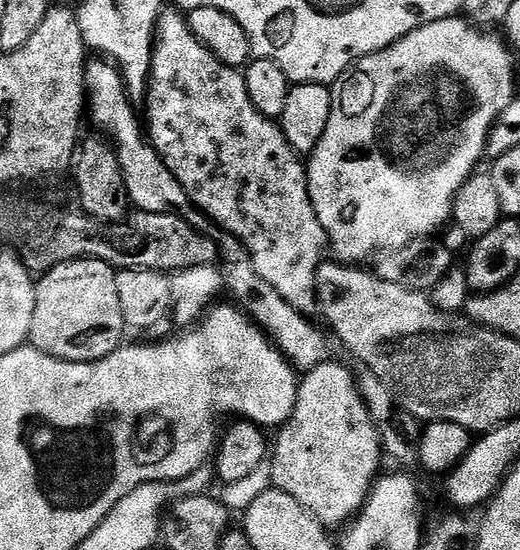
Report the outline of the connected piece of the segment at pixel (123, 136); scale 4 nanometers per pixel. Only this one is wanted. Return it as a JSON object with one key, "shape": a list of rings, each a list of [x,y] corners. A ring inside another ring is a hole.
{"shape":[[[94,57],[86,64],[85,102],[88,104],[89,117],[91,115],[95,125],[99,127],[97,130],[113,144],[118,155],[129,202],[144,213],[168,213],[180,217],[196,230],[213,236],[216,231],[214,222],[199,207],[194,206],[188,193],[184,193],[184,185],[180,185],[180,181],[172,177],[172,173],[158,156],[157,149],[150,144],[140,124],[139,114],[137,117],[134,113],[135,106],[126,94],[122,75],[117,67],[105,58]]]}

